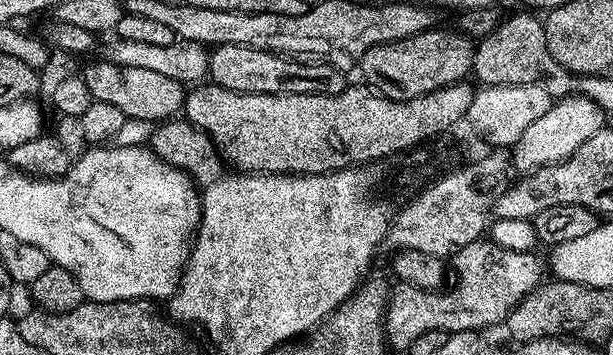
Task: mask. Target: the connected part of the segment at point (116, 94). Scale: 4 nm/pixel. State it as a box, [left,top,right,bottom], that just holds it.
[82,59,185,123]

